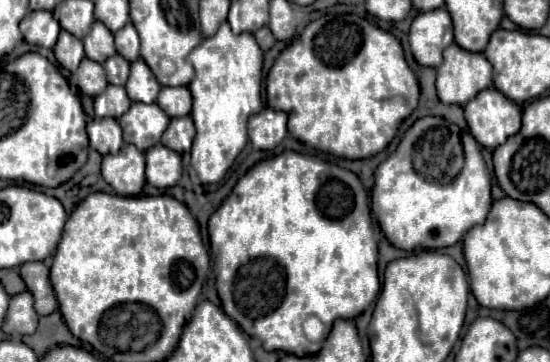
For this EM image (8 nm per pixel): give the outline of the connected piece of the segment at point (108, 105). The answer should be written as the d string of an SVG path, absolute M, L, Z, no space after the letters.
M108 84L108 88L94 98L94 110L98 118L104 116L112 116L112 118L120 118L128 108L130 108L132 100L126 94L124 86L114 86Z

